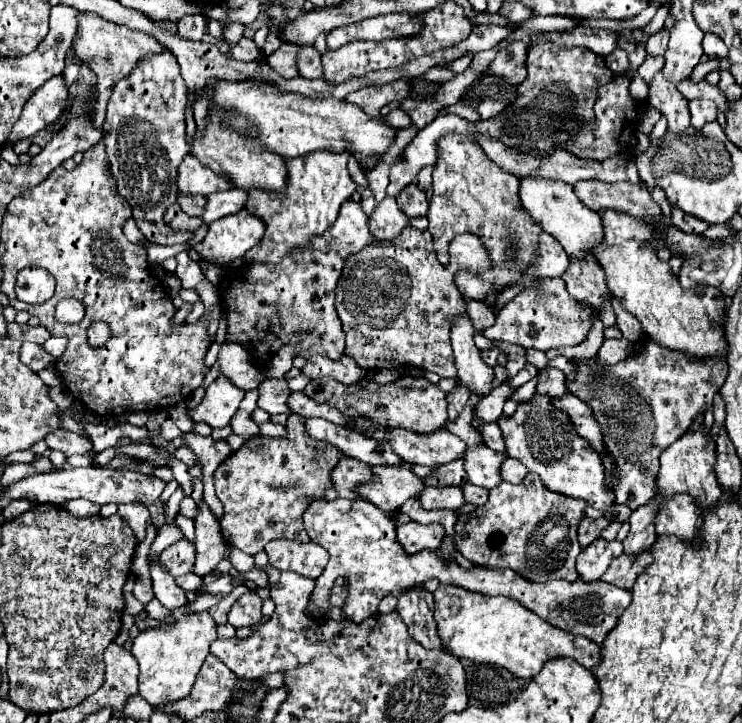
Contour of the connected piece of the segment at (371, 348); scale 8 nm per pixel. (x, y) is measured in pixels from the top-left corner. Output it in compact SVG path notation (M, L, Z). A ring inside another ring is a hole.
M405 227L399 239L375 241L363 247L363 251L351 255L343 267L343 275L339 277L339 287L335 291L335 309L343 321L343 331L347 335L345 355L355 359L363 369L419 367L437 373L439 377L455 379L457 371L449 343L449 331L455 315L461 315L465 311L465 299L455 287L453 275L455 269L439 263L431 233L413 227Z

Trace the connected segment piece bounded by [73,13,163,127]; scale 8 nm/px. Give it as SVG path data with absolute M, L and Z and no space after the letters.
M79 13L79 29L77 29L77 39L73 43L73 51L75 51L75 57L79 57L83 63L87 63L99 79L99 89L97 89L99 95L97 95L97 105L95 105L95 125L101 127L103 119L105 119L105 107L107 107L107 101L111 97L111 89L115 87L115 83L125 79L143 57L159 53L159 51L163 51L163 47L147 33L115 25L95 13Z

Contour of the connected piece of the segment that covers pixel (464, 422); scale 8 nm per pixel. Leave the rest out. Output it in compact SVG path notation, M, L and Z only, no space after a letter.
M471 395L471 399L467 401L467 407L464 408L461 414L453 422L447 421L444 426L446 430L457 435L460 439L463 439L463 441L467 443L467 447L471 447L471 445L475 447L475 445L481 445L481 443L483 443L483 439L481 439L479 431L475 431L475 429L471 427L473 407L477 405L477 401L479 401L479 399L481 399L481 397Z

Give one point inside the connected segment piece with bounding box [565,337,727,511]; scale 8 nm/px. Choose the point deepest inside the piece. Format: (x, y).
(653, 396)

